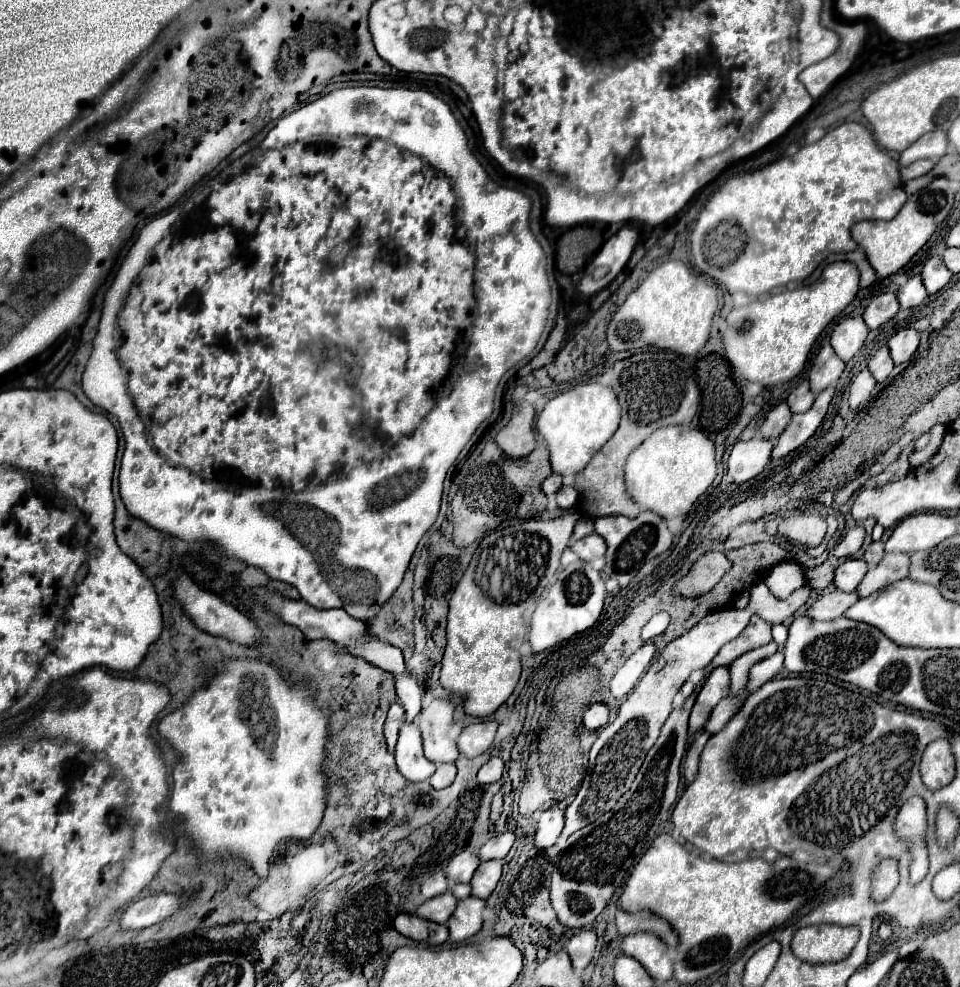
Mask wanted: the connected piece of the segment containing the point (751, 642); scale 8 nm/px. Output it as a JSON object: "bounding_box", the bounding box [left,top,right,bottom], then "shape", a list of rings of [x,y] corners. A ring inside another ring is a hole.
{"bounding_box":[711,615,771,669],"shape":[[[753,615],[749,625],[743,629],[743,633],[737,639],[733,639],[721,647],[717,657],[711,661],[711,667],[713,669],[719,665],[729,667],[739,655],[743,655],[751,649],[757,649],[761,645],[767,645],[769,641],[771,641],[771,623],[763,621],[758,615]]]}

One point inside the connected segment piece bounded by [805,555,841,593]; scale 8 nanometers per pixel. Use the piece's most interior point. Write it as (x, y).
(818, 578)

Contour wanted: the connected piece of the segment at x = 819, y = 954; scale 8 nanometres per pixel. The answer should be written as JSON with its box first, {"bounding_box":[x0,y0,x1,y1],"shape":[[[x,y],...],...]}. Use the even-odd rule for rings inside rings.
{"bounding_box":[791,925,860,963],"shape":[[[811,925],[811,927],[803,927],[793,935],[791,941],[791,949],[795,953],[795,957],[799,957],[801,961],[807,963],[833,963],[835,959],[845,959],[849,955],[860,937],[860,931],[857,927],[839,927],[839,925]]]}

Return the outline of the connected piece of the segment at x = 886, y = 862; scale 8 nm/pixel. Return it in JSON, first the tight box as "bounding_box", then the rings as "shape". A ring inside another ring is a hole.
{"bounding_box":[871,859,899,902],"shape":[[[883,859],[877,869],[871,882],[871,898],[874,901],[881,902],[893,893],[893,889],[899,883],[899,869],[895,859]]]}

